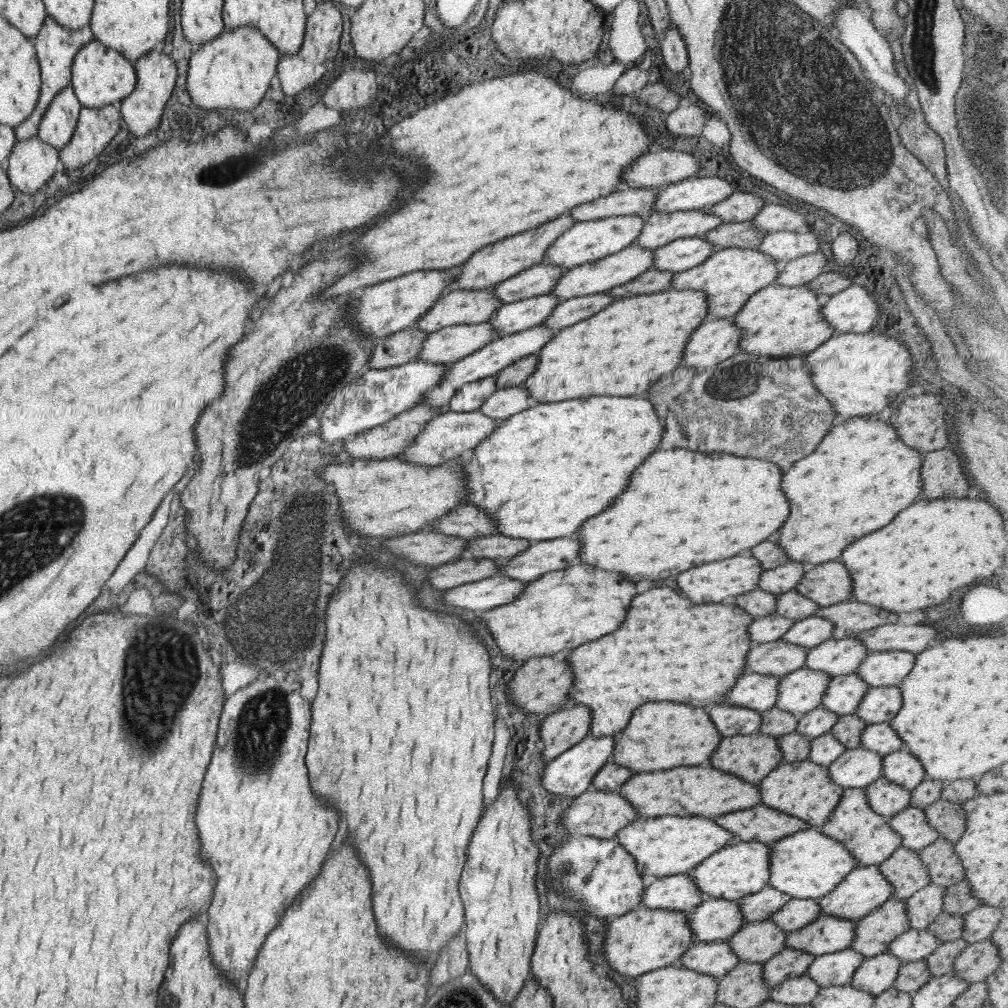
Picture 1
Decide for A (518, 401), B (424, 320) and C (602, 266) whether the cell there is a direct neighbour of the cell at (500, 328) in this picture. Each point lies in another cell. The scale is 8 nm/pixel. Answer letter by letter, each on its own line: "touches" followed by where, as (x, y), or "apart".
A: apart
B: touches (492, 311)
C: touches (555, 296)

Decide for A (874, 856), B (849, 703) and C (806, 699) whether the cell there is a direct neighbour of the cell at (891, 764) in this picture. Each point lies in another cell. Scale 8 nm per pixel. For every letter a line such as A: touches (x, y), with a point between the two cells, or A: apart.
A: apart
B: apart
C: apart

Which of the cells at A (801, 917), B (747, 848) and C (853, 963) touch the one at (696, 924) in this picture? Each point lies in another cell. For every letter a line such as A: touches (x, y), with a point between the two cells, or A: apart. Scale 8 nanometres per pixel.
A: apart
B: touches (720, 898)
C: apart

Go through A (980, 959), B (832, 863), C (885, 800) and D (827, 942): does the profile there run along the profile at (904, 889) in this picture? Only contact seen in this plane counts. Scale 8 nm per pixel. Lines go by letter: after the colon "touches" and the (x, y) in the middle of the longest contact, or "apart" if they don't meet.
A: apart
B: apart
C: apart
D: apart

